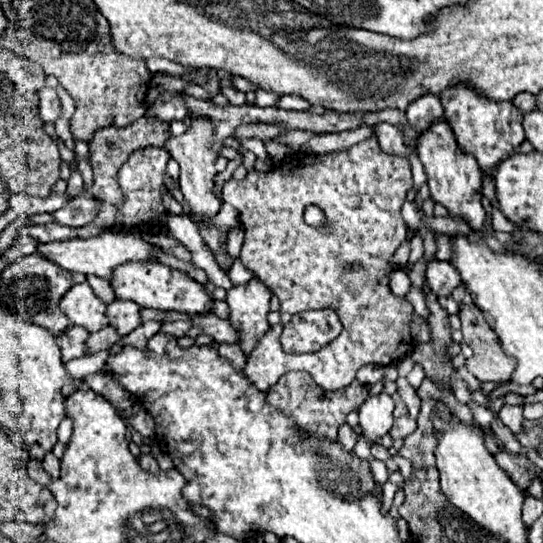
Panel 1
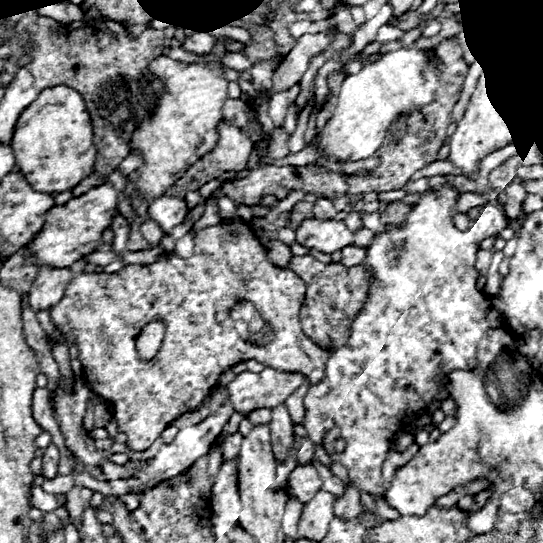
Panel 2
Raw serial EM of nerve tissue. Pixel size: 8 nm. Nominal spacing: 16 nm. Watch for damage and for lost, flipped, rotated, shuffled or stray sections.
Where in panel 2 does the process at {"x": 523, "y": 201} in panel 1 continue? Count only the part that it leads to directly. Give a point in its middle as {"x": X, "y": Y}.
{"x": 53, "y": 147}

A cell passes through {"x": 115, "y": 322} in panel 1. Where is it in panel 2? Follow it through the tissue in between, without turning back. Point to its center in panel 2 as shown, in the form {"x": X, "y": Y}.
{"x": 304, "y": 480}

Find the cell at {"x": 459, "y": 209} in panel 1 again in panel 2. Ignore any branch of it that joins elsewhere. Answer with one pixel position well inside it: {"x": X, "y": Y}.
{"x": 72, "y": 230}

